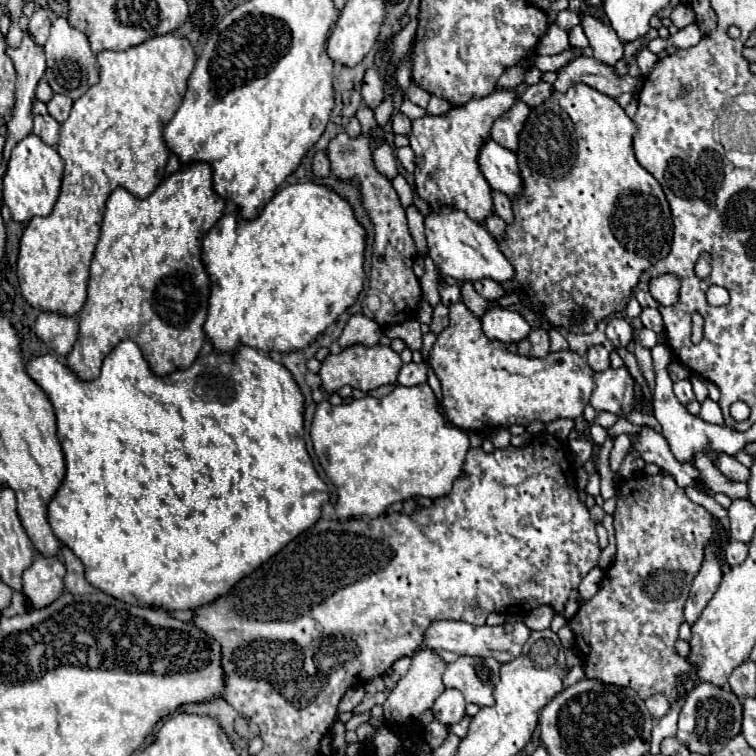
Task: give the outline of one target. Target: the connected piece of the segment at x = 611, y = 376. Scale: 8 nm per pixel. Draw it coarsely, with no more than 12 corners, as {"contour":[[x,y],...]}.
{"contour":[[626,367],[596,373],[590,405],[628,417],[636,381]]}

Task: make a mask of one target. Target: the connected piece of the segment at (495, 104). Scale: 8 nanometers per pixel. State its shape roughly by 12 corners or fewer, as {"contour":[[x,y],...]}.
{"contour":[[516,89],[412,121],[416,191],[478,223],[494,211],[476,165]]}

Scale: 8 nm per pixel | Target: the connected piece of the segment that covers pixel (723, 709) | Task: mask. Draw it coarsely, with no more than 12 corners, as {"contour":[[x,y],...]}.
{"contour":[[700,683],[684,699],[676,739],[710,755],[740,733],[742,703]]}

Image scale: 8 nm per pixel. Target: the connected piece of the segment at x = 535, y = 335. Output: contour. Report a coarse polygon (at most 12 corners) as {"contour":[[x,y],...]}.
{"contour":[[544,329],[532,333],[518,345],[526,357],[546,357],[550,341]]}

